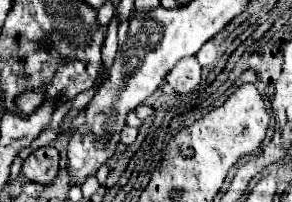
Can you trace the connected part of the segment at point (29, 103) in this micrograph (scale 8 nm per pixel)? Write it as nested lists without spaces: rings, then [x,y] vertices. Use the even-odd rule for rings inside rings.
[[[26,91],[24,95],[20,95],[20,99],[18,99],[18,105],[20,105],[20,109],[24,111],[24,113],[32,113],[32,109],[40,103],[40,99],[42,99],[44,95],[40,93],[30,93],[30,91]]]

